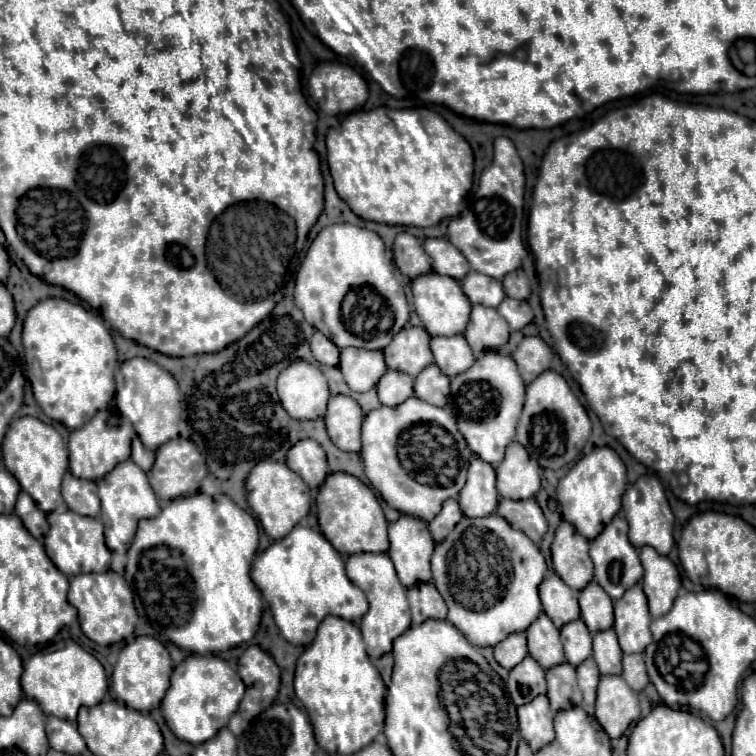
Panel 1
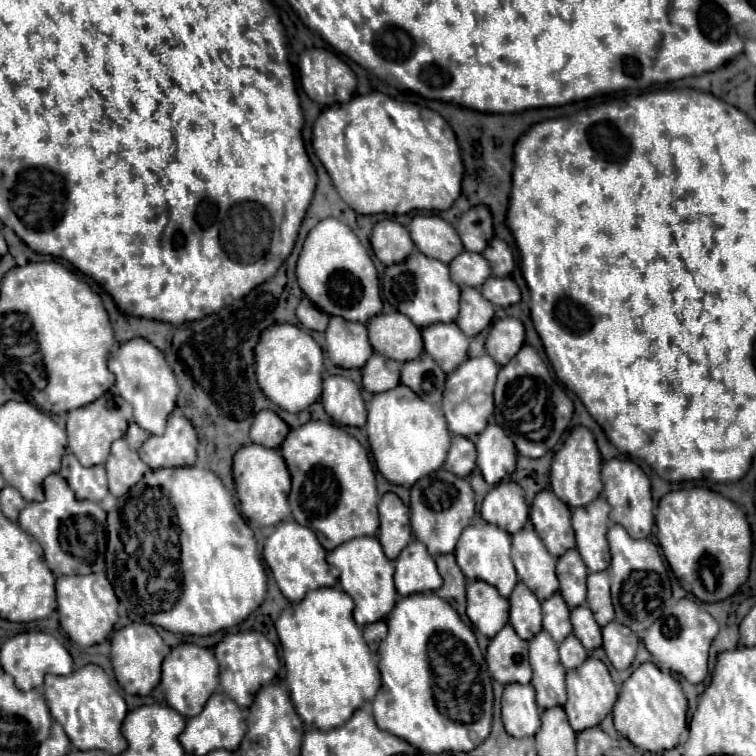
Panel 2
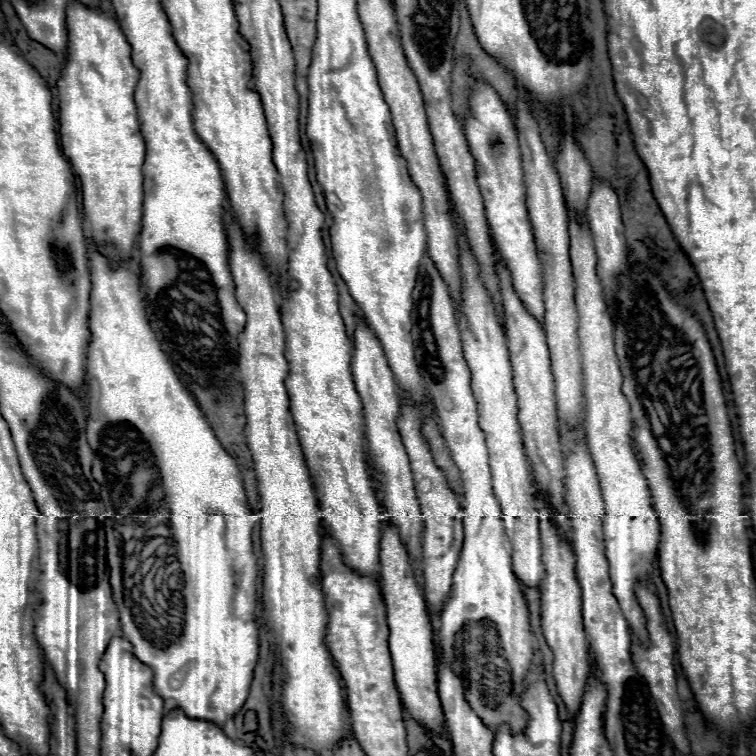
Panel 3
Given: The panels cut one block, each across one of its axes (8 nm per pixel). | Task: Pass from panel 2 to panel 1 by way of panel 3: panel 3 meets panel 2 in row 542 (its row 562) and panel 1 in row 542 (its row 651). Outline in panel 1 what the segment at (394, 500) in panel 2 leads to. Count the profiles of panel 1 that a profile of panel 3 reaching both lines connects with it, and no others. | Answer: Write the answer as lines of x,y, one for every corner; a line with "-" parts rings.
400,516
388,526
390,558
396,566
400,582
410,588
418,582
430,582
430,556
434,552
434,540
428,530
428,522
414,516

